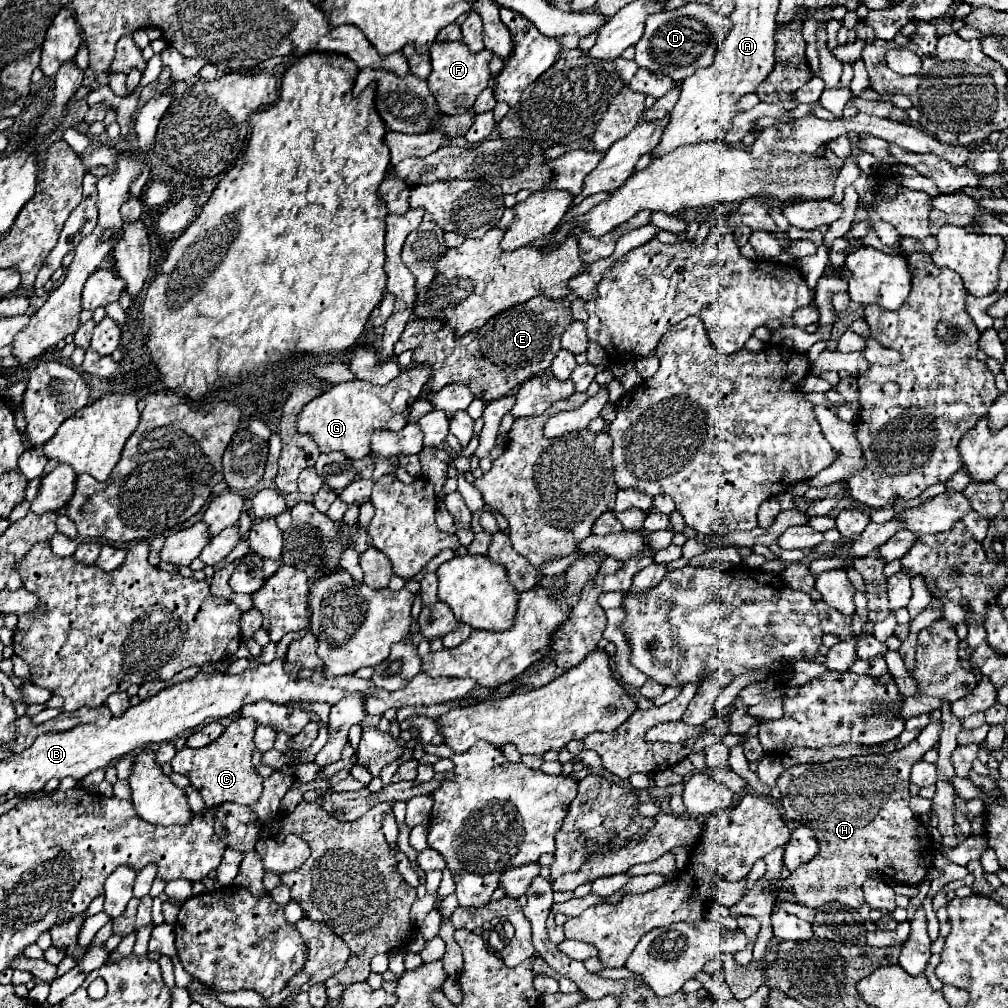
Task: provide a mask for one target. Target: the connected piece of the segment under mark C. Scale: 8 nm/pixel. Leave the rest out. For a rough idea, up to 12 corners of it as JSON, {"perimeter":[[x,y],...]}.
{"perimeter":[[238,718],[212,744],[178,750],[206,806],[254,804],[256,720]]}

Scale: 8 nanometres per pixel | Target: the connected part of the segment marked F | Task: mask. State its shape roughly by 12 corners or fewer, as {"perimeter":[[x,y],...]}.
{"perimeter":[[434,42],[428,88],[462,114],[490,84],[492,52]]}

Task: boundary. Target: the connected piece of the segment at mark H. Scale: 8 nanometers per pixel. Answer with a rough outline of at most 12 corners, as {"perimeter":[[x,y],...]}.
{"perimeter":[[934,720],[890,754],[800,764],[776,784],[820,848],[798,904],[860,908],[880,872],[916,886],[934,844],[908,808]]}

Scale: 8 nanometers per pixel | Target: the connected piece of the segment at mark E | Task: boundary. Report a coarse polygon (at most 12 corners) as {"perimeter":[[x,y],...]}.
{"perimeter":[[536,296],[414,350],[484,404],[546,372],[570,302]]}

